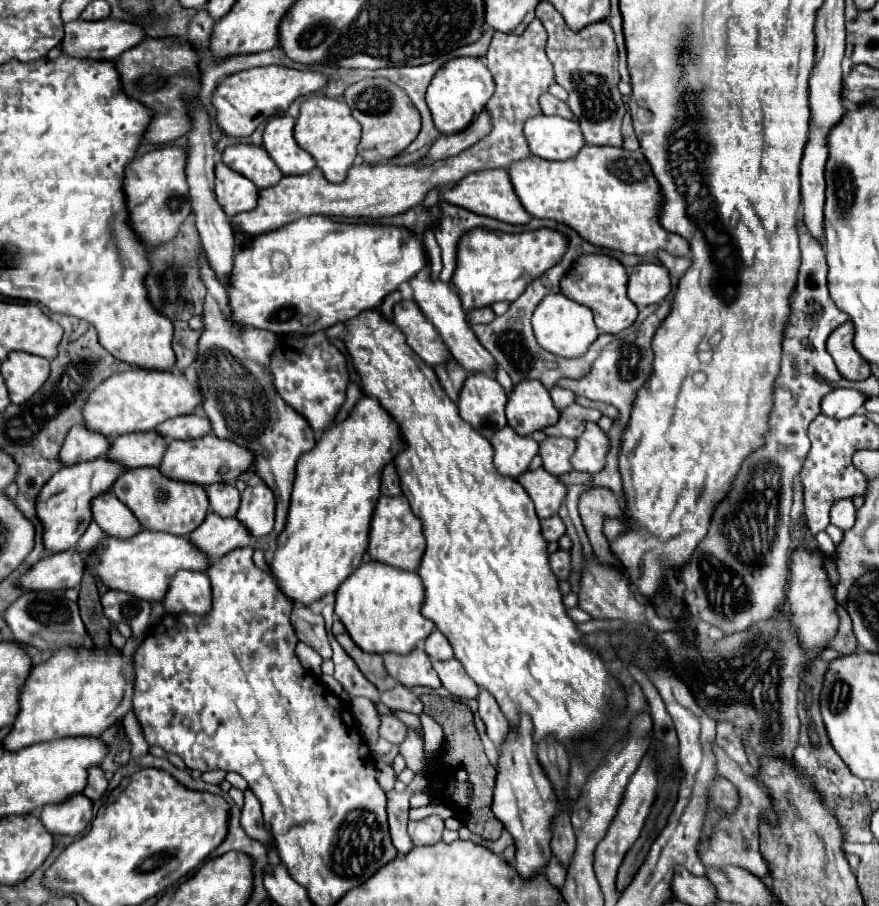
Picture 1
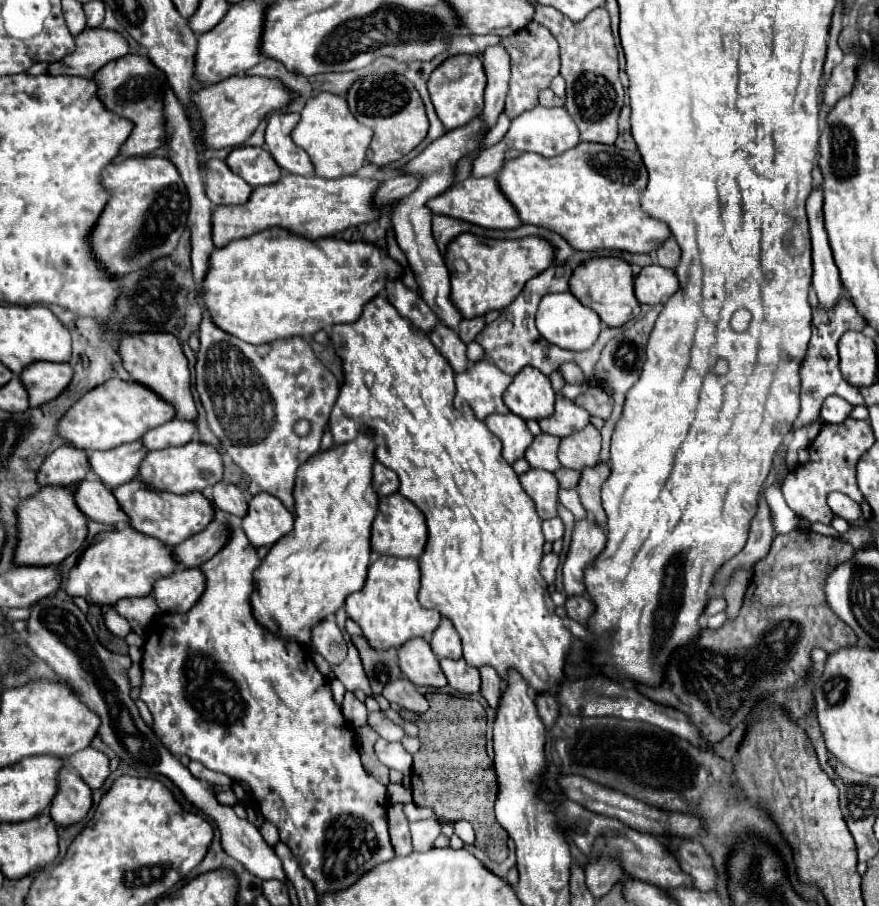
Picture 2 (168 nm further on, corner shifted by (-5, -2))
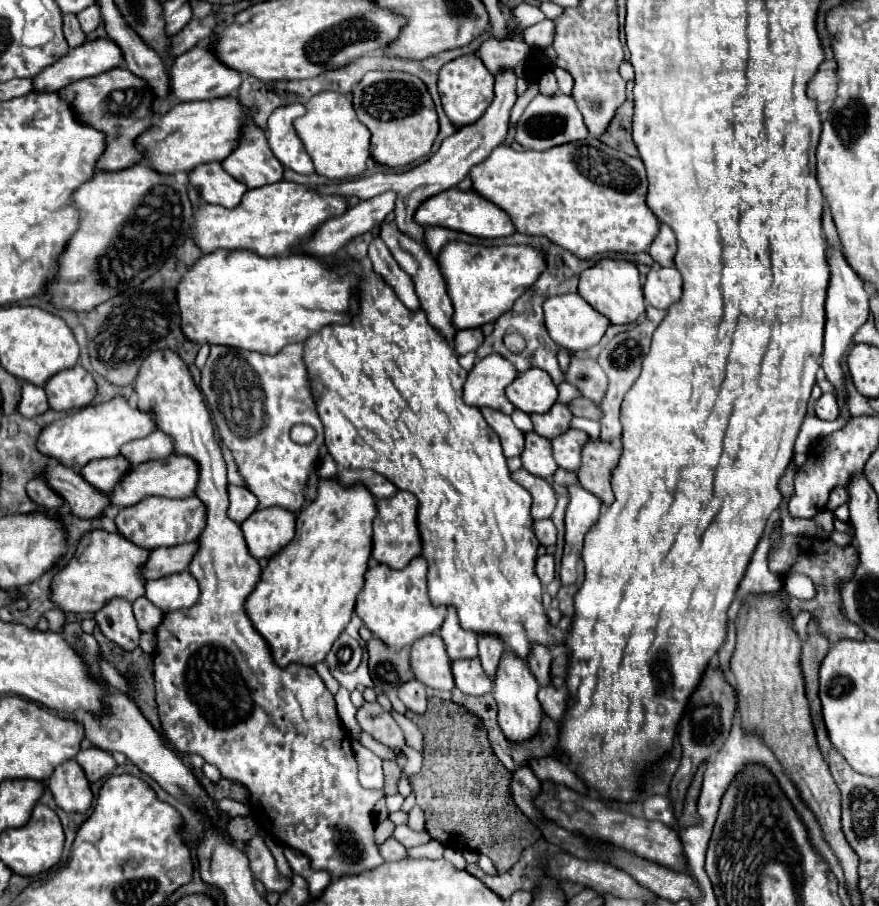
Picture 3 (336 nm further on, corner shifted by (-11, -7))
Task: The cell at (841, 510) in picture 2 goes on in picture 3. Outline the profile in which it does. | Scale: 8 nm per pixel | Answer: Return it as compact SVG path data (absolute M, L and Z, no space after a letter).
M834 488L832 492L830 492L830 500L828 500L828 504L826 504L826 508L830 510L830 512L834 512L840 504L844 504L844 502L848 502L848 492L846 492L846 488Z

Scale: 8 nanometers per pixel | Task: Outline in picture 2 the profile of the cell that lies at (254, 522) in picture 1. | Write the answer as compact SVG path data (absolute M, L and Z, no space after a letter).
M258 493L250 499L248 513L242 517L242 529L254 547L270 547L292 531L294 517L280 499Z

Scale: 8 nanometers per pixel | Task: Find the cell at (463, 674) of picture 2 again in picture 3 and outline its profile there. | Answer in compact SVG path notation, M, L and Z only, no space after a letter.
M478 658L452 662L452 672L454 672L456 686L464 694L482 696L482 694L492 692L492 678L482 670Z

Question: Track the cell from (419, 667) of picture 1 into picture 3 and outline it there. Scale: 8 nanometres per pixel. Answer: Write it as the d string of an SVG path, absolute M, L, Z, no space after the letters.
M428 634L416 640L410 652L414 676L430 688L452 690L452 660L446 654L446 646L438 634Z

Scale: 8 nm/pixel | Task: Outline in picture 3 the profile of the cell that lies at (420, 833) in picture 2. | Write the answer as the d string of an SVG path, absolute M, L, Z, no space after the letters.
M396 826L394 832L392 832L392 838L396 838L400 844L404 844L406 848L414 848L414 846L420 846L420 844L426 844L430 838L428 838L428 832L414 832L410 830L408 826Z

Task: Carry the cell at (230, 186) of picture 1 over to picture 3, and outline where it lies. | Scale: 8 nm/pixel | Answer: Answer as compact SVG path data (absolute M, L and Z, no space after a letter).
M218 162L200 164L200 168L194 168L186 176L188 176L188 184L198 188L200 198L204 202L220 204L224 208L238 206L244 192L248 190L244 184L228 176Z

